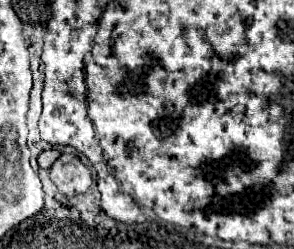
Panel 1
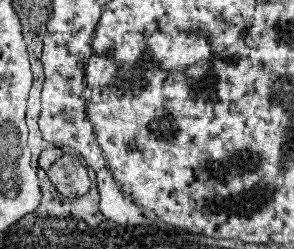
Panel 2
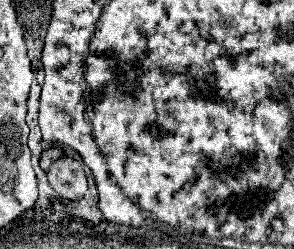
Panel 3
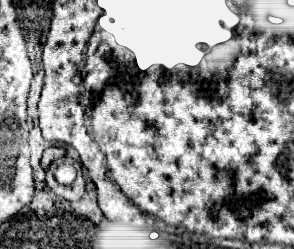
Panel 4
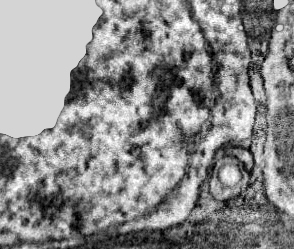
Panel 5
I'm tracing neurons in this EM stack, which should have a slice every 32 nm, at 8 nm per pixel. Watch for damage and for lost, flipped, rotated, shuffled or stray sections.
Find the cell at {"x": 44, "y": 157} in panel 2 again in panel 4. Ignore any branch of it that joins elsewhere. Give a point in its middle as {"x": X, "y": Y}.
{"x": 51, "y": 155}

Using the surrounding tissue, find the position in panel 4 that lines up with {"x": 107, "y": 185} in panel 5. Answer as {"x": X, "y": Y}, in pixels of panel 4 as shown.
{"x": 186, "y": 185}

